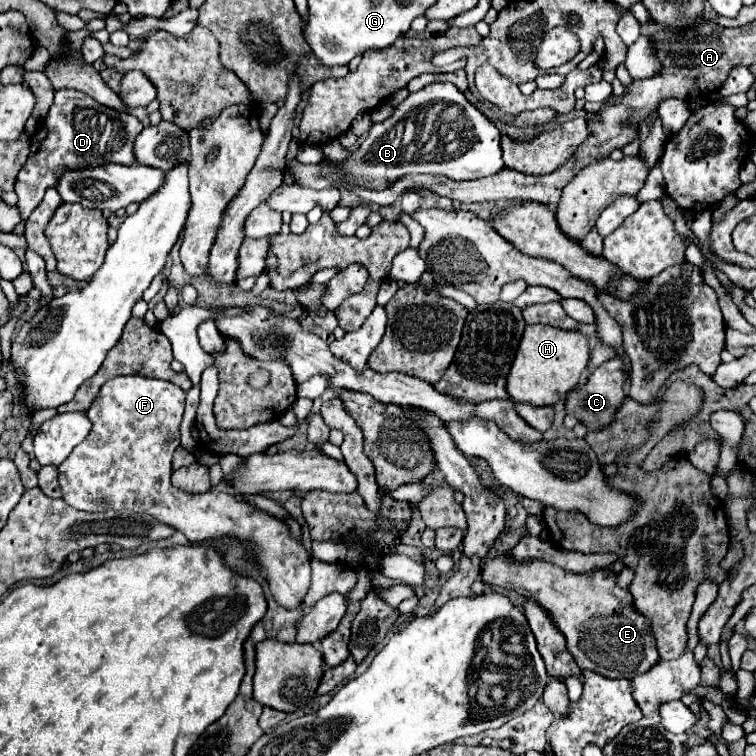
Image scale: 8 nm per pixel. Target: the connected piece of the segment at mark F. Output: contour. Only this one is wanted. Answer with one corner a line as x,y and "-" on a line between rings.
119,376
103,384
95,402
85,412
93,424
87,440
59,466
63,500
69,506
87,512
145,512
183,532
189,540
235,536
243,542
251,542
277,604
287,610
299,608
309,590
311,558
305,552
303,542
293,540
281,520
275,520
225,492
209,490
205,494
189,494
171,484
171,458
179,446
183,408
185,392
167,380

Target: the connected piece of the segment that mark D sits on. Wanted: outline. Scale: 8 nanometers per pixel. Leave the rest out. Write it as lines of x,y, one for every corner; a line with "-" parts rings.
57,90
55,104
49,110
47,120
43,122
41,130
31,138
31,152
25,166
17,174
15,192
19,196
17,208
21,212
21,223
12,231
24,234
24,223
29,214
39,206
45,196
47,188
57,186
61,174
65,170
85,170
103,164
135,164
133,142
143,130
143,124
129,112
113,110
91,96
77,92
77,90

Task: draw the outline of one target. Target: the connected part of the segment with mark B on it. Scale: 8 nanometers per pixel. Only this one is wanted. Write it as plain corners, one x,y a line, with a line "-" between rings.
433,82
427,84
419,92
411,92
399,106
395,106
393,114
373,124
369,130
369,136
363,140
363,144
353,150
345,160
331,162
325,160
321,164
301,164
297,158
293,158
281,174
289,174
293,178
293,184
301,188
313,188
313,190
325,190
325,188
339,188
345,184
347,188
361,188
361,190
383,190
389,188
393,182
397,182
401,176
407,174
439,174
447,176
451,180
475,180
485,178
495,172
499,172
505,162
501,158
501,134
495,128
493,122
489,122
451,82

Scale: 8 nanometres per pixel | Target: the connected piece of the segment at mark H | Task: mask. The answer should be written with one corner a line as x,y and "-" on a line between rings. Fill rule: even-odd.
531,324
525,328
523,338
513,360
507,392
513,402
529,402
533,406
551,406
565,398
565,394
579,382
581,372
589,364
589,344
579,330
553,328
549,324

